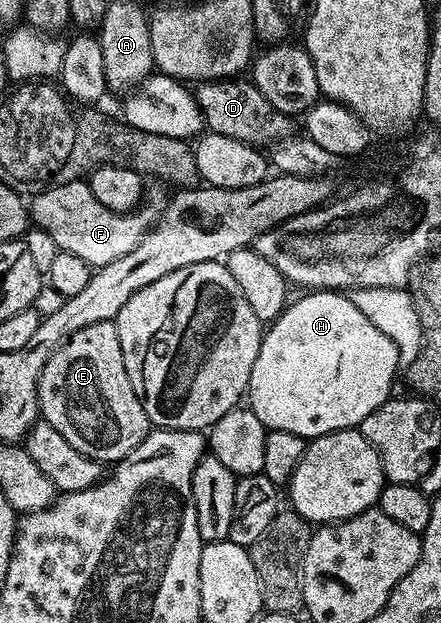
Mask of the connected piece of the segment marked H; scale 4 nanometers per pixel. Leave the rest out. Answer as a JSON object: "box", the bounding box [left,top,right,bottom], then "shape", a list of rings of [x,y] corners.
{"box":[246,291,401,439],"shape":[[[308,291],[303,295],[285,305],[279,317],[263,330],[258,359],[254,359],[254,371],[250,371],[246,401],[254,415],[262,419],[265,429],[290,431],[311,439],[339,429],[355,429],[370,411],[382,407],[393,396],[392,380],[401,363],[398,347],[354,307],[351,296],[340,291]]]}

